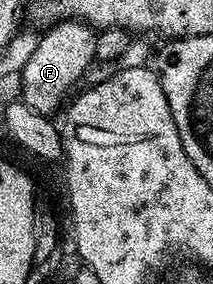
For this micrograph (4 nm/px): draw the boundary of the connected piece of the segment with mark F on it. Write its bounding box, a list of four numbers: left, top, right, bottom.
[19,20,97,114]

